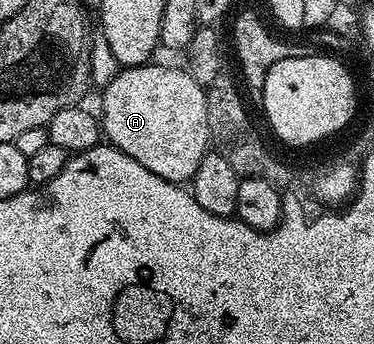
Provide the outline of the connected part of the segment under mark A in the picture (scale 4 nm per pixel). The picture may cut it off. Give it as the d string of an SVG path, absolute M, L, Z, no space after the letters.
M148 63L120 68L114 79L102 86L102 136L105 138L106 144L129 155L129 159L137 159L137 163L141 163L141 167L145 167L145 171L153 171L153 175L161 175L161 179L166 181L187 183L195 176L201 159L209 152L211 145L207 94L204 86L196 83L186 68L174 69L171 65L155 64Z

